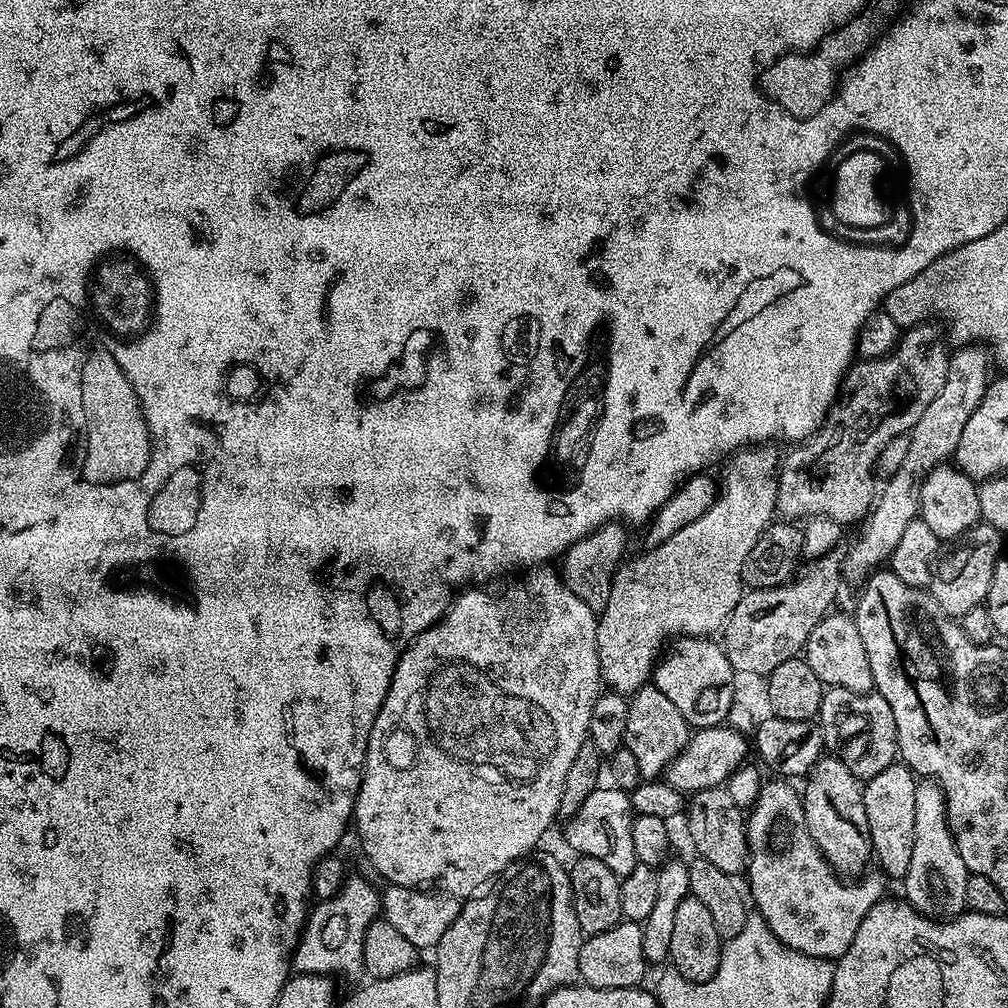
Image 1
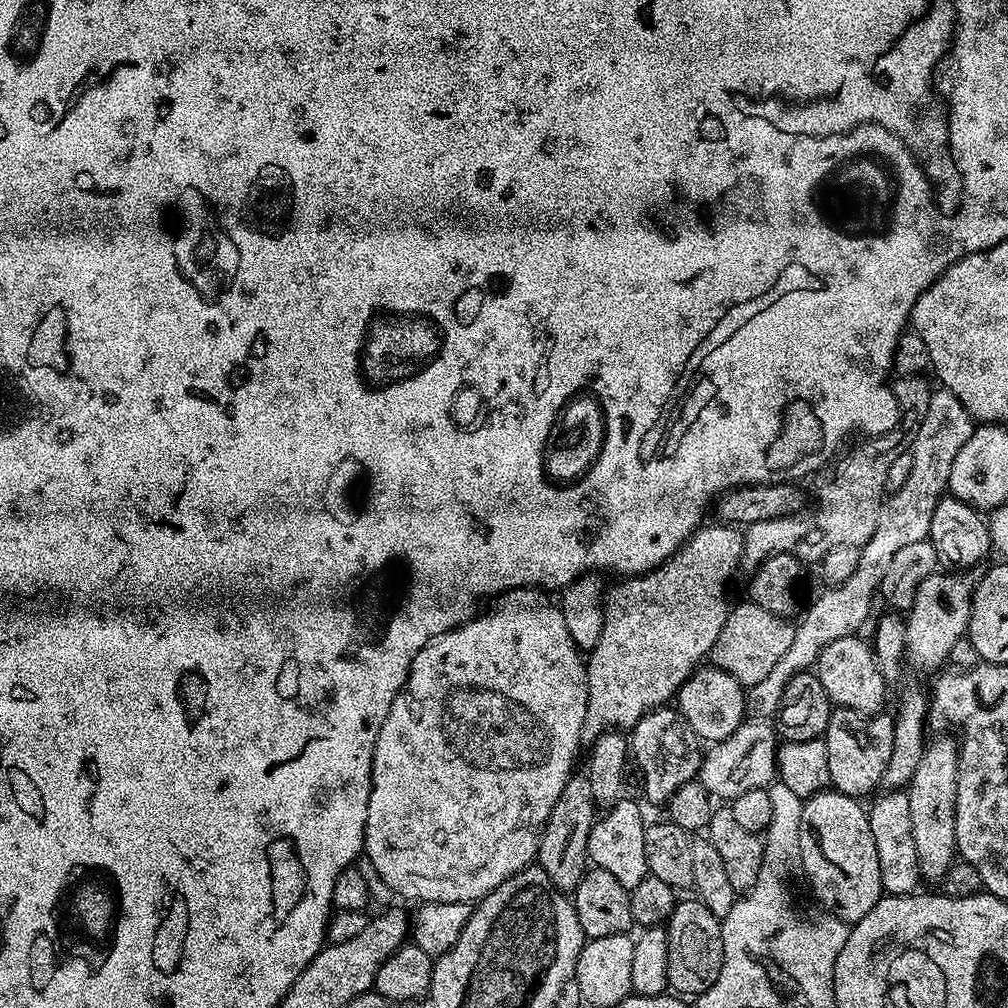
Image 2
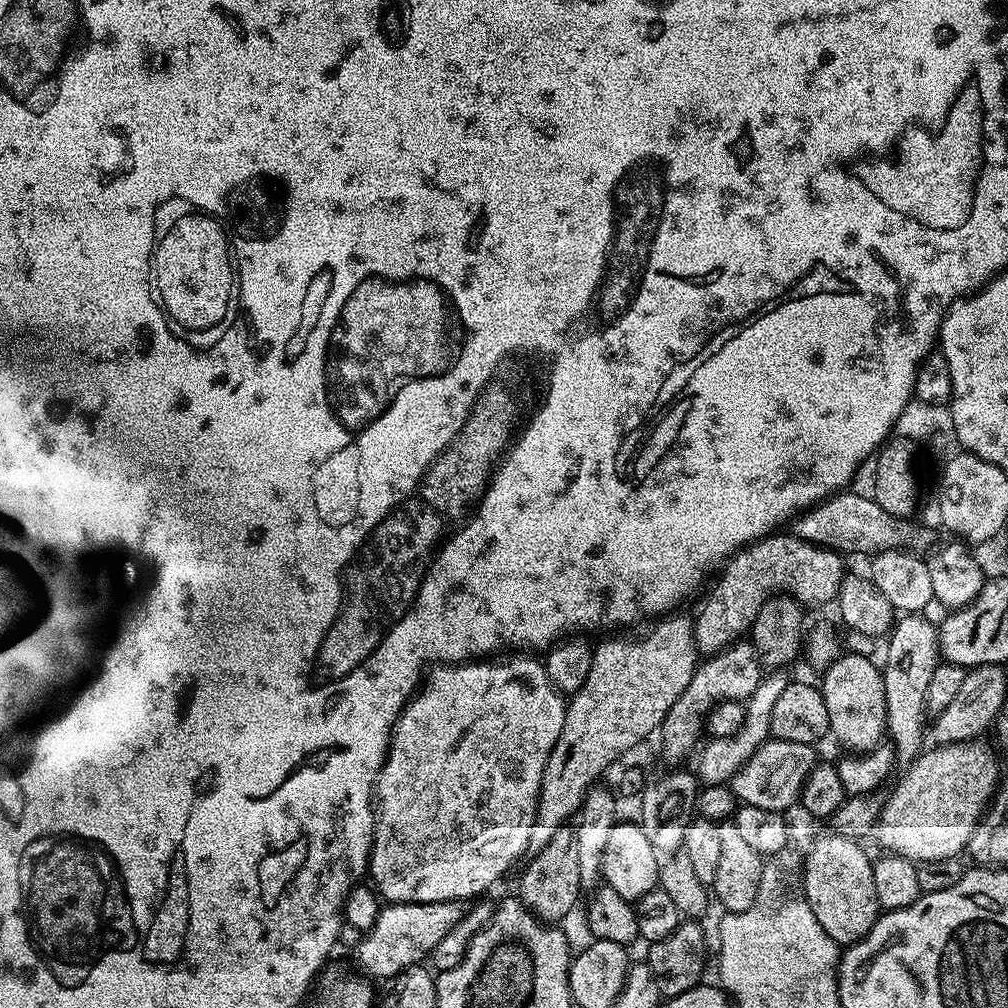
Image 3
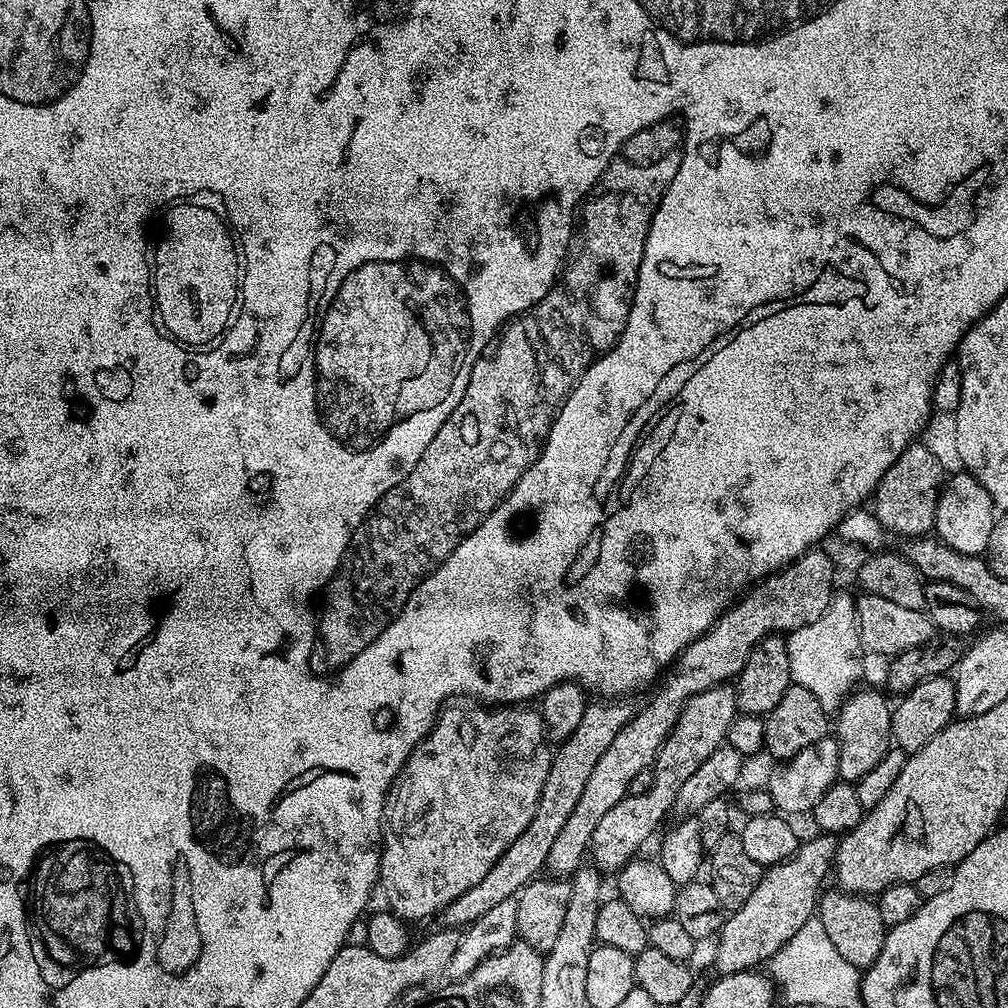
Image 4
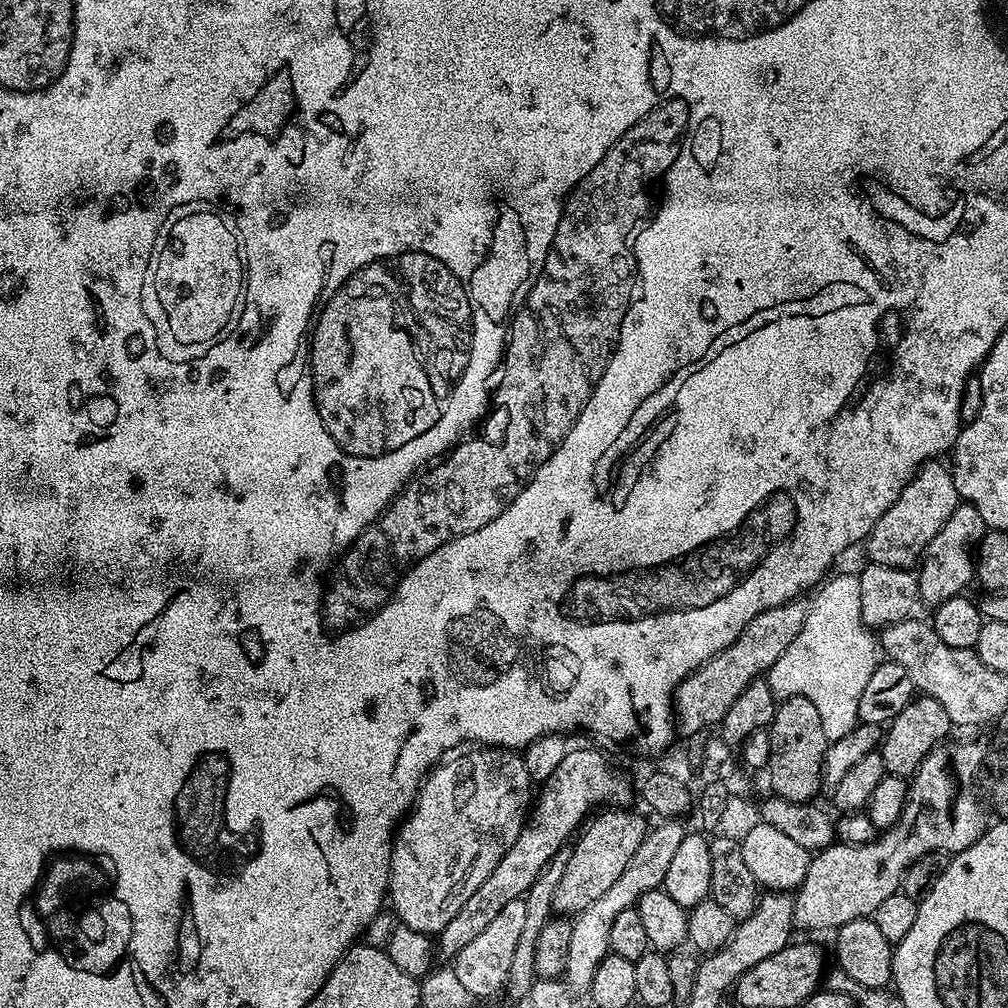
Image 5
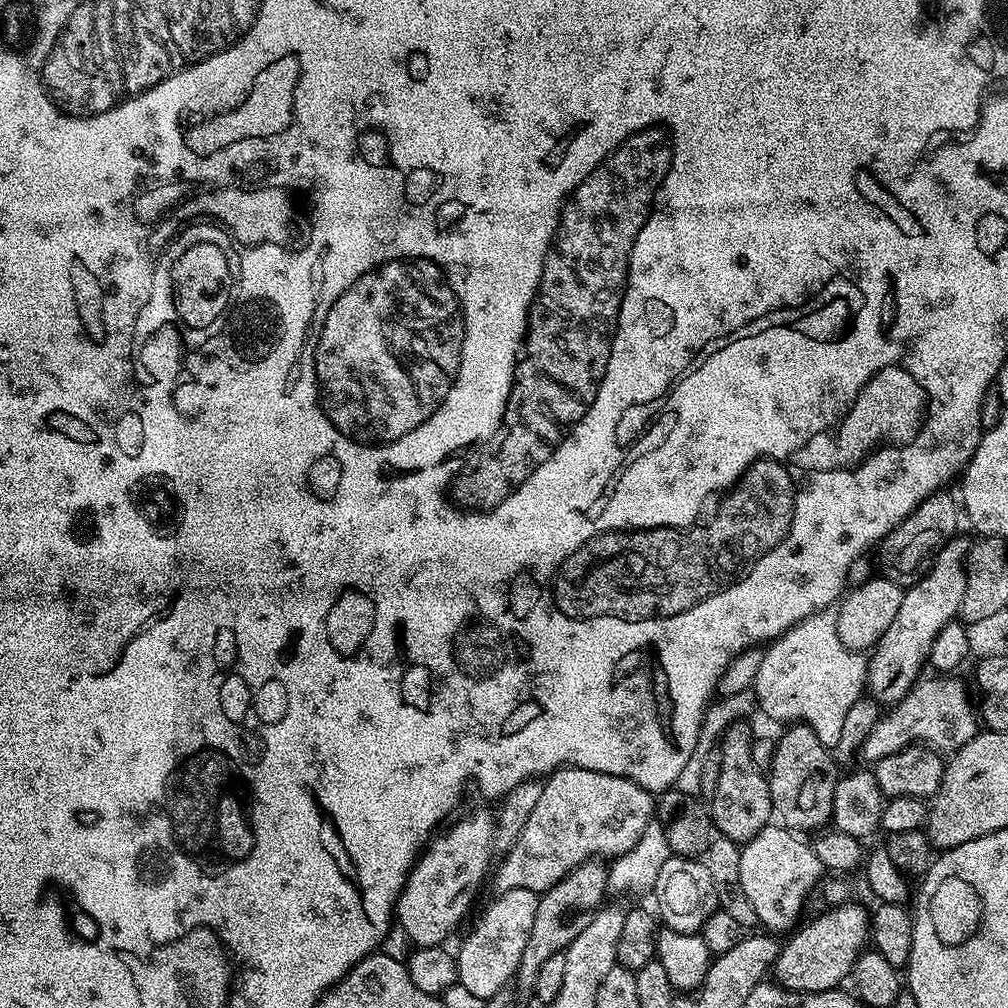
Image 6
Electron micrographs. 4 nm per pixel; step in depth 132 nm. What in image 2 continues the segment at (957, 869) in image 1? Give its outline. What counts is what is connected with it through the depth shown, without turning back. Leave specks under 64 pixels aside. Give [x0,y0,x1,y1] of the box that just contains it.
[906,734,960,881]

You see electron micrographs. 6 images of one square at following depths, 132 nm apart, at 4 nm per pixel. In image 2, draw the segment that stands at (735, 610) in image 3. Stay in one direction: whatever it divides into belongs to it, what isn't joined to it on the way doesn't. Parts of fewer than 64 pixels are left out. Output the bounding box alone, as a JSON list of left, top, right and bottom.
[743,435,902,570]

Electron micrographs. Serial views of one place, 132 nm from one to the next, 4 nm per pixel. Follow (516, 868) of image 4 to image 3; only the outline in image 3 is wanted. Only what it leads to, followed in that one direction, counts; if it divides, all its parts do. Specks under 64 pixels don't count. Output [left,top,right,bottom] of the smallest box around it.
[354,614,698,982]

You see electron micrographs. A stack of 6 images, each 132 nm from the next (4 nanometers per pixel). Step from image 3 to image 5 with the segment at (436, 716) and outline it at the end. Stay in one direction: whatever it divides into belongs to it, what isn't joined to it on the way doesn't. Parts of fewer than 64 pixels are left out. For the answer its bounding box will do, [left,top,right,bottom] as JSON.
[388,746,534,934]

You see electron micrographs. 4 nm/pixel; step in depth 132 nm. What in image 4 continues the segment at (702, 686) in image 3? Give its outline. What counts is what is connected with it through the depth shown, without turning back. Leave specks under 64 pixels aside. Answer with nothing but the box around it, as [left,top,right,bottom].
[590,683,738,874]

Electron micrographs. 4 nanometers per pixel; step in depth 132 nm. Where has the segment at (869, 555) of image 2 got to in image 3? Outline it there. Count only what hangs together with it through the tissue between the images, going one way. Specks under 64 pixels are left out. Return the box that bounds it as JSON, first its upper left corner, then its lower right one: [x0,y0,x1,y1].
[698,670,790,785]

